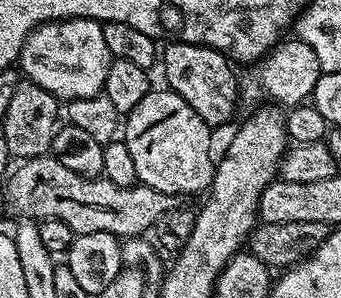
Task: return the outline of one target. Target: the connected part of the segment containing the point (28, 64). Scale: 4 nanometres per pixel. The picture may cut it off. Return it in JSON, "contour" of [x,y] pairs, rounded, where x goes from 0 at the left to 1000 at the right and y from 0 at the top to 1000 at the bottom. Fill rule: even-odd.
{"contour":[[[158,64],[117,77],[76,131],[56,238],[82,275],[138,299],[173,339],[279,326],[308,302],[314,232],[334,201],[302,138],[296,77],[279,64]]]}

